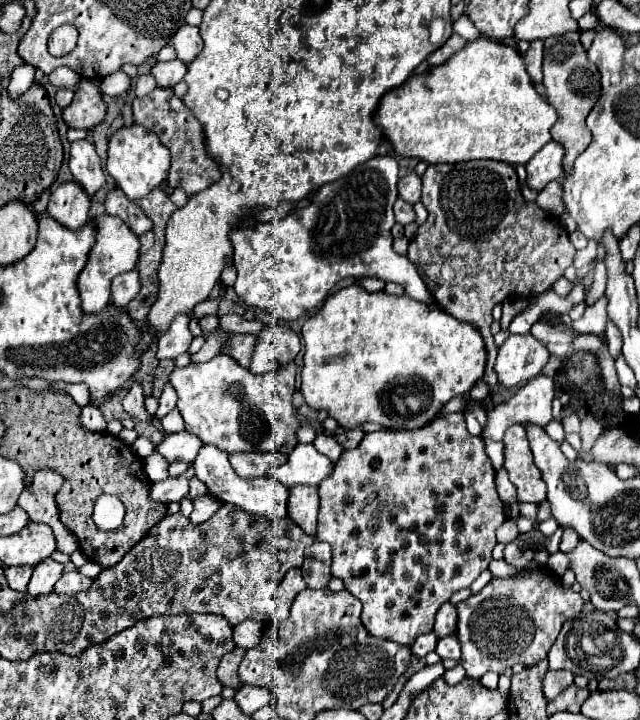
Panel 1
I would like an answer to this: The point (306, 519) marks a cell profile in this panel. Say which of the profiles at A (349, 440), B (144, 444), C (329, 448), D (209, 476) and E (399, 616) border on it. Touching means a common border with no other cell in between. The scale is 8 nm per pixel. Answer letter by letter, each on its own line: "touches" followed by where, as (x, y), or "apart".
A: apart
B: apart
C: apart
D: touches (287, 502)
E: touches (318, 510)

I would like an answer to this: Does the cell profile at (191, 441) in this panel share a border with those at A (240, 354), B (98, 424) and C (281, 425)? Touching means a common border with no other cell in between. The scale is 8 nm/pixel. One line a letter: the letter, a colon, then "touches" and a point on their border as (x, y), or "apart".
A: apart
B: apart
C: touches (195, 434)

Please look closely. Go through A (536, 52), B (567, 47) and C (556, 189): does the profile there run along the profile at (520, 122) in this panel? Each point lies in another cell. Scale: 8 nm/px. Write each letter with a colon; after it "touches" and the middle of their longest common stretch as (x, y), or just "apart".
A: touches (526, 69)
B: touches (556, 115)
C: apart

